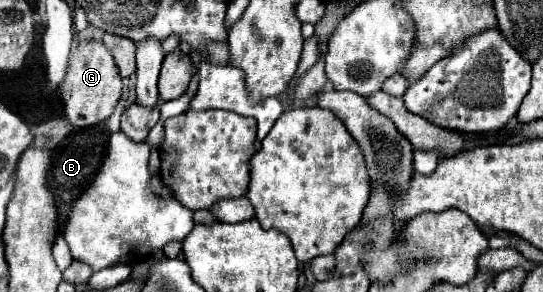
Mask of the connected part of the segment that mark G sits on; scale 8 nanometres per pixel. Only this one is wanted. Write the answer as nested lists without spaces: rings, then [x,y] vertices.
[[[91,40],[73,50],[59,94],[63,103],[63,114],[73,126],[93,126],[113,114],[121,96],[121,76],[111,52],[103,46],[103,42]]]

